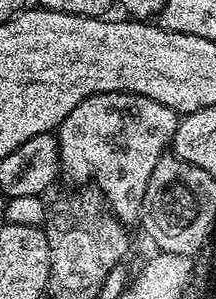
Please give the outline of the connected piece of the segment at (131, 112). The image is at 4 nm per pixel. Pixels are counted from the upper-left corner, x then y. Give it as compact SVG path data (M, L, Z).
M99 93L90 99L82 99L82 103L78 103L78 107L70 111L70 115L66 115L58 130L61 174L65 178L68 176L70 180L77 181L77 186L87 186L91 183L100 189L112 213L121 222L139 222L150 175L154 175L158 159L164 156L171 146L177 124L178 115L170 107L154 103L154 99L146 99L142 95Z

